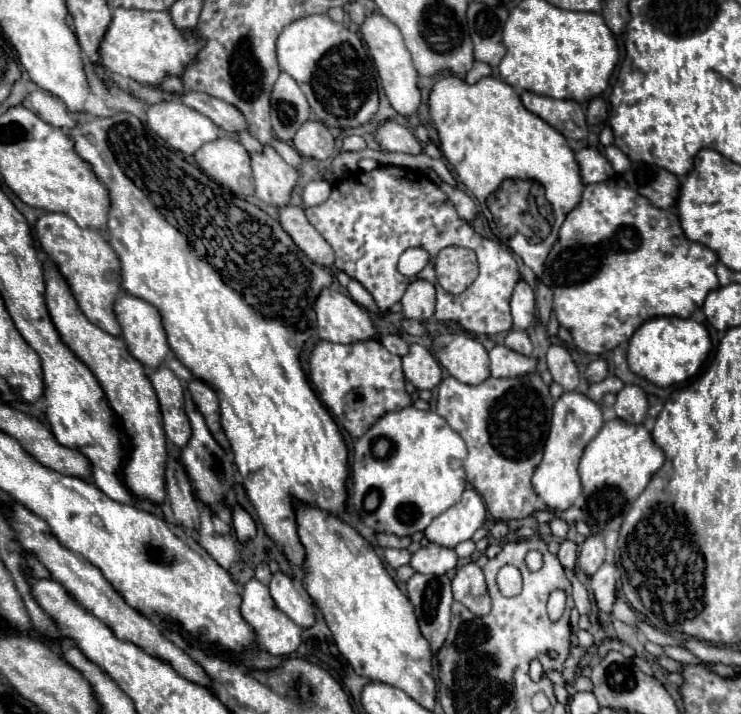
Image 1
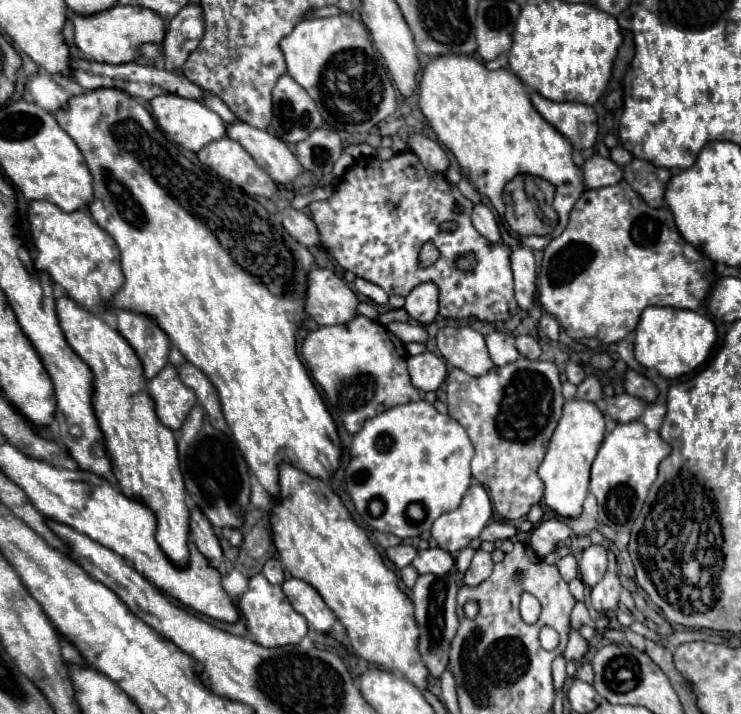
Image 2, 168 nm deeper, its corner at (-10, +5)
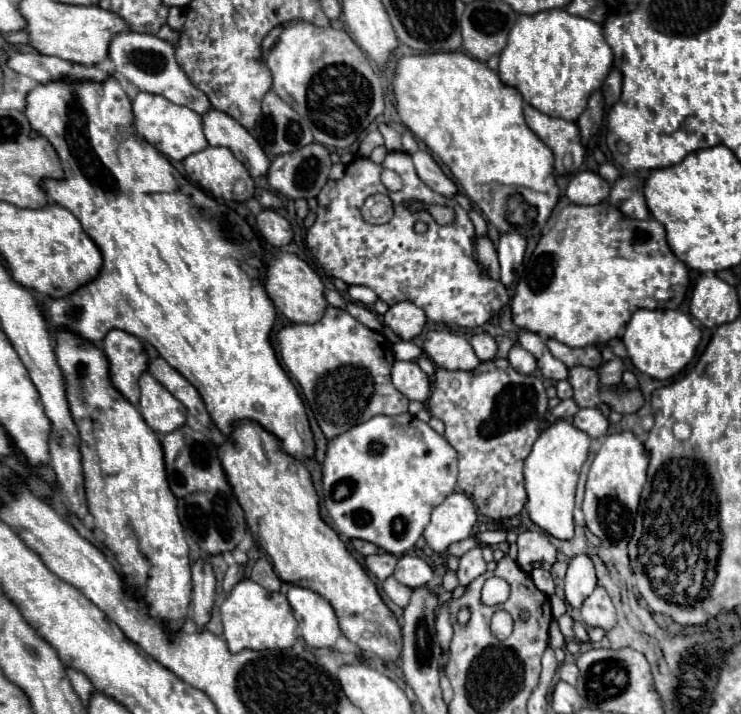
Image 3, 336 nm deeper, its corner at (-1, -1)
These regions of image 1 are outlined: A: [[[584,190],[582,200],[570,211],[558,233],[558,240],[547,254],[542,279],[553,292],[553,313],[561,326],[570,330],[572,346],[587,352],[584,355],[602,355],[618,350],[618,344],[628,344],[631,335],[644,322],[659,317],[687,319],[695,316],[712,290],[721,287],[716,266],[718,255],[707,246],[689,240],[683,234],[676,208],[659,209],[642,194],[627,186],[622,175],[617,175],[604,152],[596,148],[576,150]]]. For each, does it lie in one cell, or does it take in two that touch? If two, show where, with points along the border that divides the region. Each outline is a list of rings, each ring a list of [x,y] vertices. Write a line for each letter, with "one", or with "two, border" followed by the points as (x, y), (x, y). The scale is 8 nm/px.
A: two, border (616, 175), (608, 180), (585, 185)

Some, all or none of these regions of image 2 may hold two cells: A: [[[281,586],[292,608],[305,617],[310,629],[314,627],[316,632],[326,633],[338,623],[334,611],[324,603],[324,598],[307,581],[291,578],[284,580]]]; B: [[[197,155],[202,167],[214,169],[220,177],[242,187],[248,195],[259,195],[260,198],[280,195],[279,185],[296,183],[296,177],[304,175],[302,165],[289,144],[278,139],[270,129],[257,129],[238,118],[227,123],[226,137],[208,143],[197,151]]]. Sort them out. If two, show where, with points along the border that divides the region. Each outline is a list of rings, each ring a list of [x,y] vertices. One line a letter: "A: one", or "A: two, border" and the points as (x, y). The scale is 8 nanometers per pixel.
A: one
B: two, border (226, 136), (233, 138), (279, 184)

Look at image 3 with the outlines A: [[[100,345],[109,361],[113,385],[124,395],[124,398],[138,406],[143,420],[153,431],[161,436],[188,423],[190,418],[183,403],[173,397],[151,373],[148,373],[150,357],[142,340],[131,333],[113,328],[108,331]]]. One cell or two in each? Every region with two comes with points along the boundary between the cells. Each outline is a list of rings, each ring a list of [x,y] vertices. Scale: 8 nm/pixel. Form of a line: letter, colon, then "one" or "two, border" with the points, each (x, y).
A: two, border (147, 372), (145, 371), (138, 379), (138, 405)

